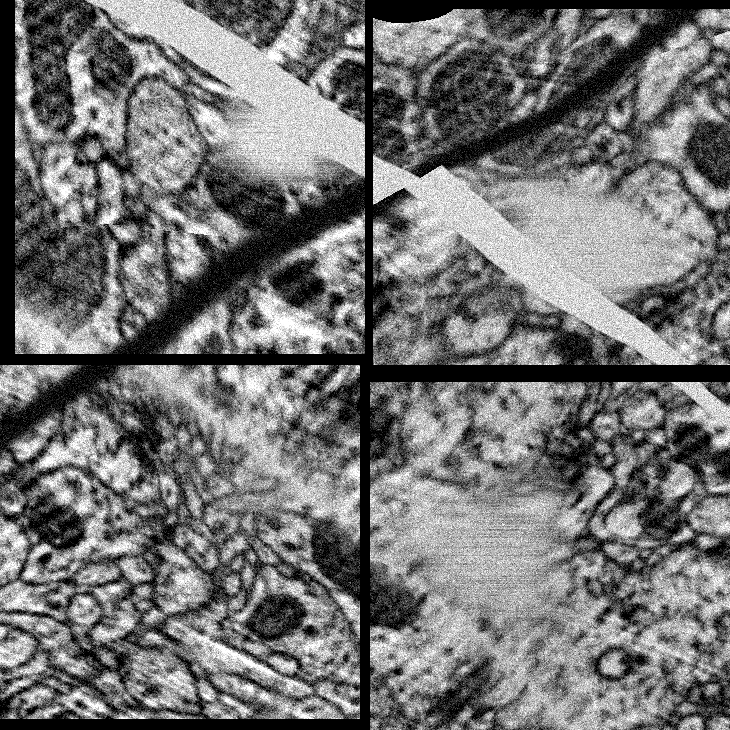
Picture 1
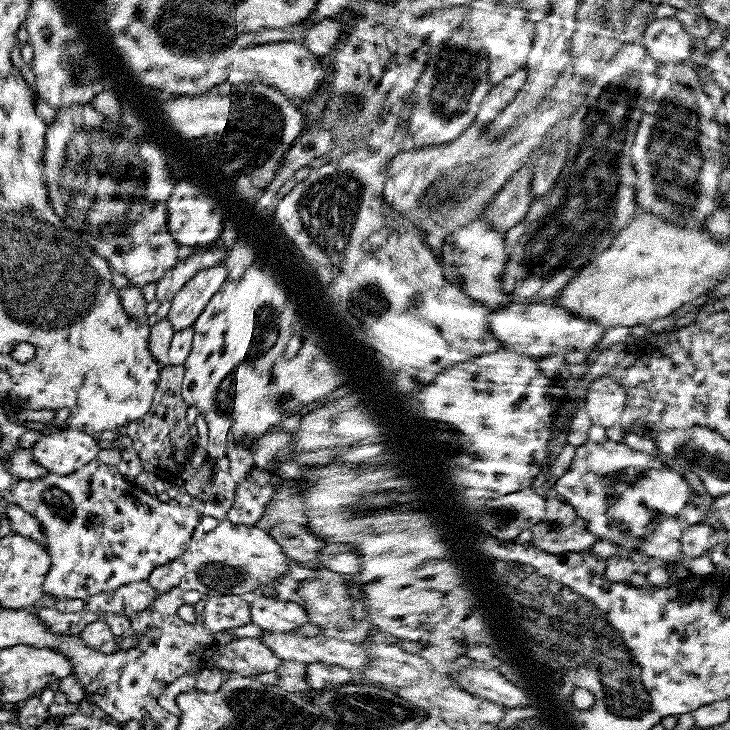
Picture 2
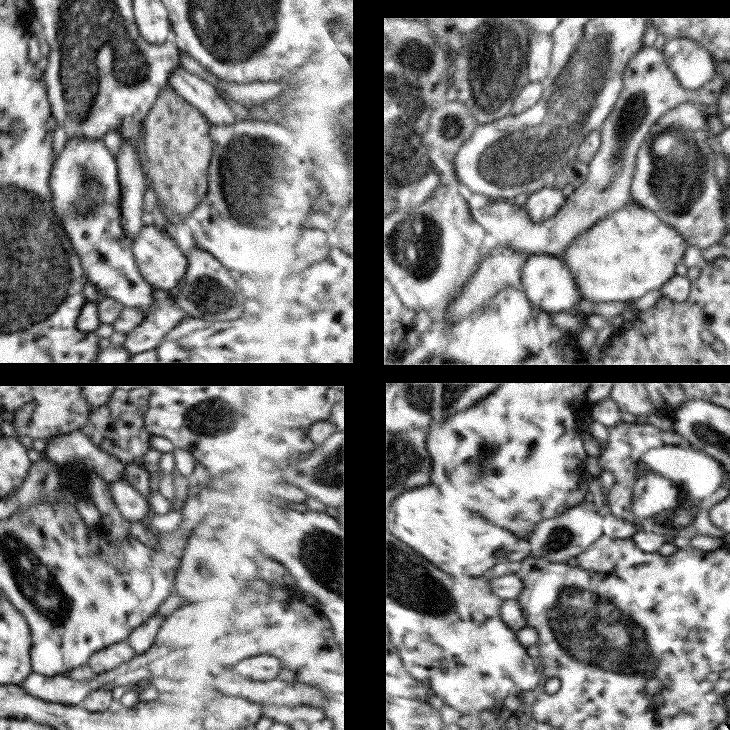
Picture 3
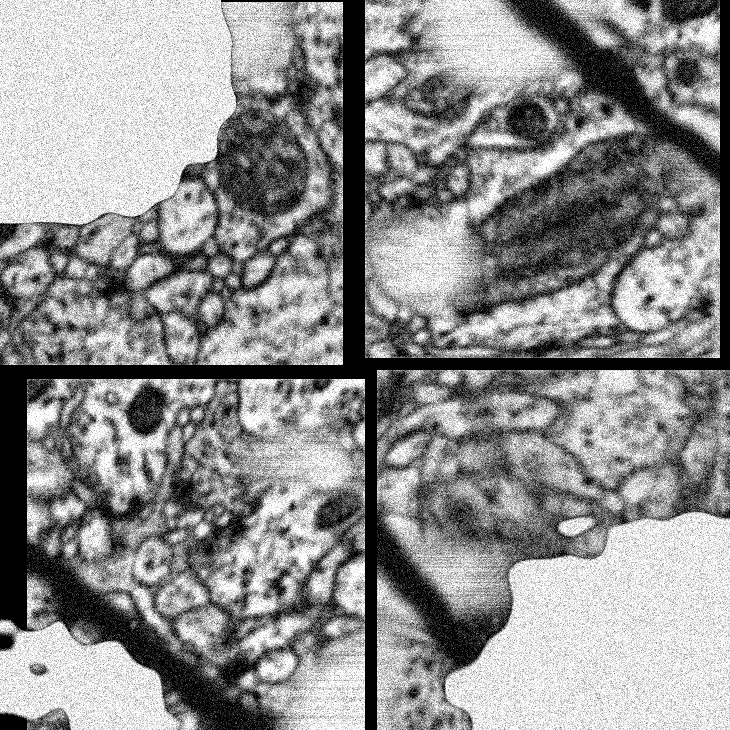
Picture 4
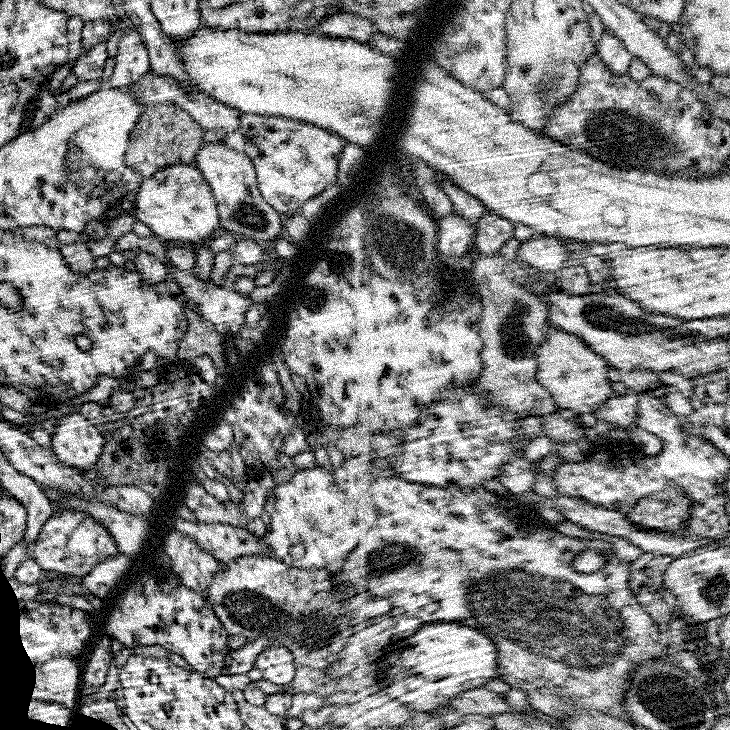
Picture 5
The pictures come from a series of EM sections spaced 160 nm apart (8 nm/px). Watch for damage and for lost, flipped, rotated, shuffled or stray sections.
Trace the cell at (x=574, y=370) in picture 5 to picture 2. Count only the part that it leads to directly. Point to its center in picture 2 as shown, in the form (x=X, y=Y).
(x=609, y=402)

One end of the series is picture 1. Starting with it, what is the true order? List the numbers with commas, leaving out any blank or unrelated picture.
1, 3, 2, 4, 5

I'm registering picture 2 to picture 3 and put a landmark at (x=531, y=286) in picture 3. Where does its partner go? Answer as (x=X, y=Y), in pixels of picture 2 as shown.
(x=485, y=336)

